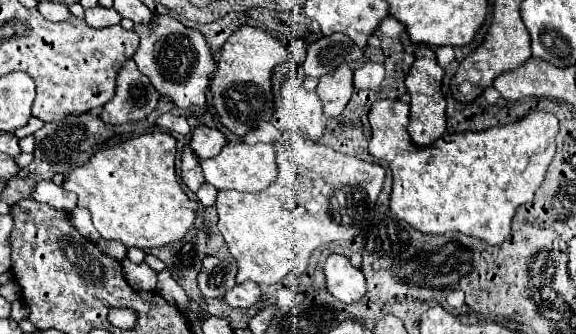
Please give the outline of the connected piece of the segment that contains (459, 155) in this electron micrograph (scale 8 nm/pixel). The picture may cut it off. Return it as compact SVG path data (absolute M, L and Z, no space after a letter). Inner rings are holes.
M377 100L369 110L369 154L385 160L393 172L389 208L423 234L461 232L487 244L501 244L511 234L515 210L533 200L555 156L559 122L553 114L533 110L517 122L481 132L445 134L433 146L417 146L407 134L409 104Z

